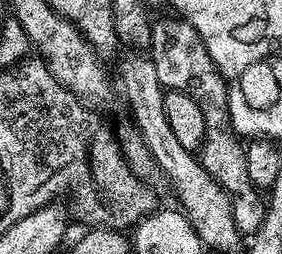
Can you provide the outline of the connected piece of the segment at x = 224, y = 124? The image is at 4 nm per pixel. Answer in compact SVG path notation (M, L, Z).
M181 16L174 18L162 18L151 25L152 40L150 41L149 55L154 61L156 76L160 84L166 90L181 90L183 94L192 96L196 104L200 104L200 112L204 112L204 124L206 133L202 135L202 145L200 147L200 161L202 167L222 185L222 191L230 198L232 204L232 216L238 229L239 235L252 236L260 228L260 224L266 215L263 195L254 186L252 179L248 176L248 160L246 159L246 146L243 139L234 133L230 126L230 113L226 107L226 82L222 79L222 73L216 68L212 56L208 56L208 48L204 46L204 40L200 40L200 32L192 28L192 24Z

